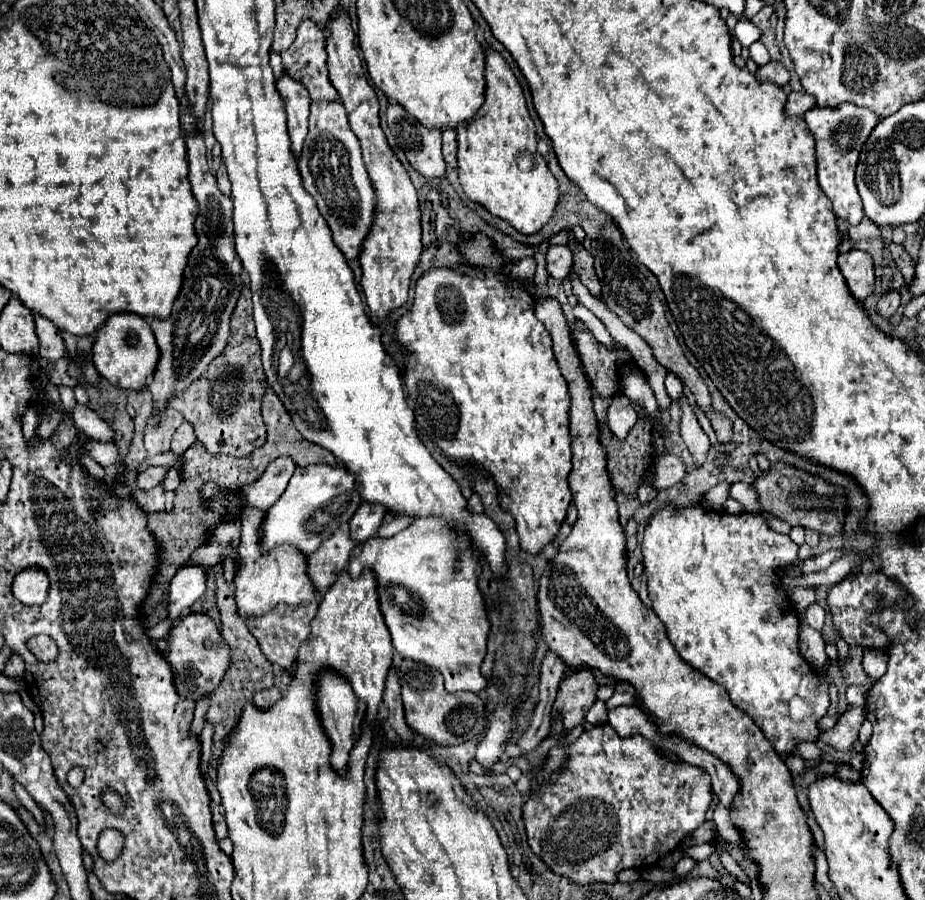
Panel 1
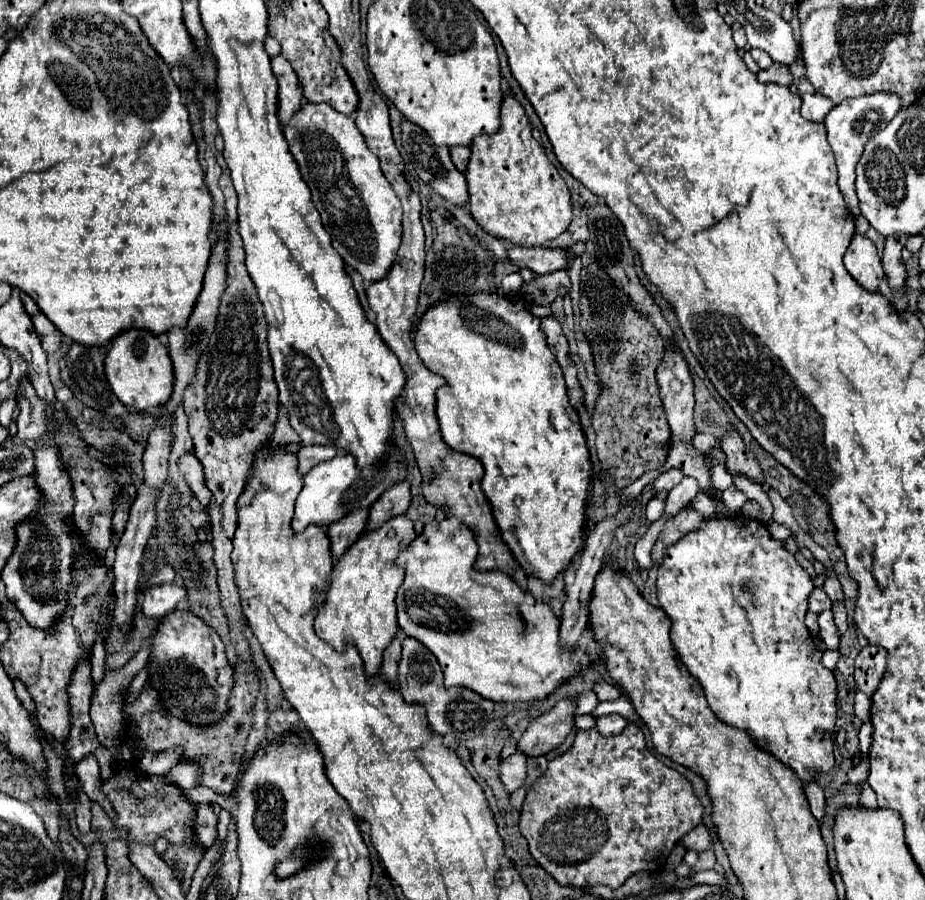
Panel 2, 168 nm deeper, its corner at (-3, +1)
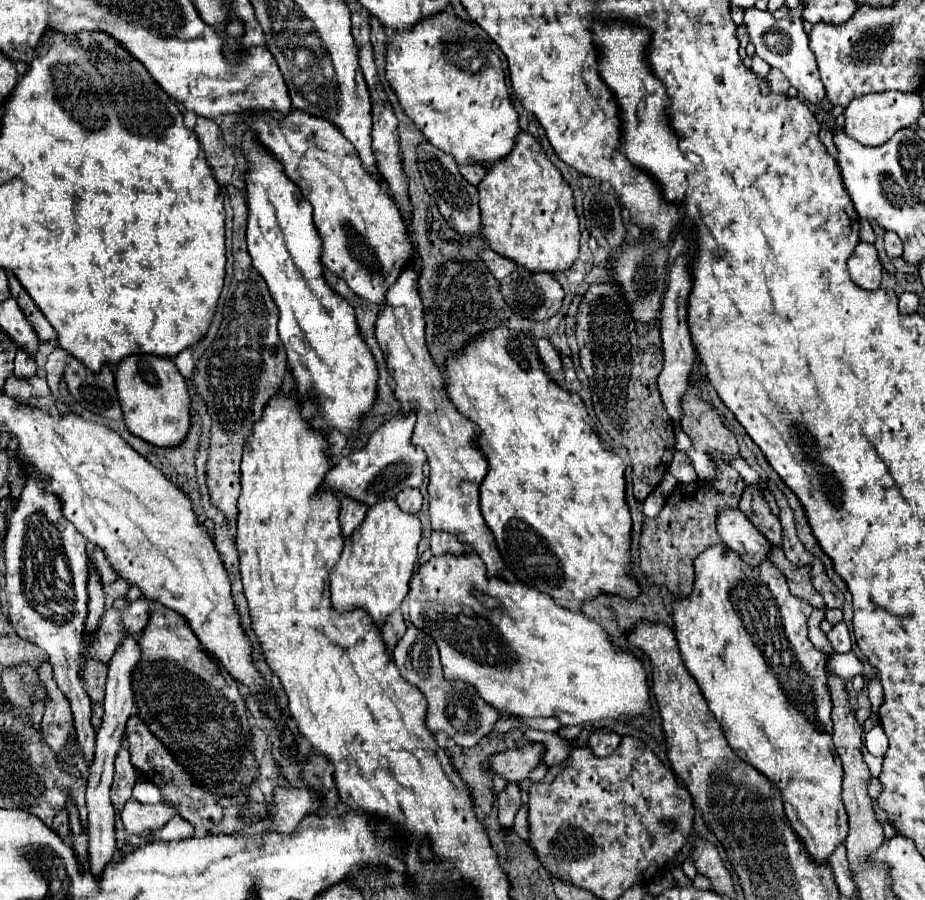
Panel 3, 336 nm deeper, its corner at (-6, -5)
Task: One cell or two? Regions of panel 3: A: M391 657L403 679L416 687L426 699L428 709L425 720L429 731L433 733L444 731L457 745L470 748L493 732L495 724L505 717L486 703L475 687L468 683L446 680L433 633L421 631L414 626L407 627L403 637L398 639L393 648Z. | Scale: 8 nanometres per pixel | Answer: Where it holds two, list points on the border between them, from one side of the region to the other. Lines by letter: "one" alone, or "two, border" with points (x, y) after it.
A: one

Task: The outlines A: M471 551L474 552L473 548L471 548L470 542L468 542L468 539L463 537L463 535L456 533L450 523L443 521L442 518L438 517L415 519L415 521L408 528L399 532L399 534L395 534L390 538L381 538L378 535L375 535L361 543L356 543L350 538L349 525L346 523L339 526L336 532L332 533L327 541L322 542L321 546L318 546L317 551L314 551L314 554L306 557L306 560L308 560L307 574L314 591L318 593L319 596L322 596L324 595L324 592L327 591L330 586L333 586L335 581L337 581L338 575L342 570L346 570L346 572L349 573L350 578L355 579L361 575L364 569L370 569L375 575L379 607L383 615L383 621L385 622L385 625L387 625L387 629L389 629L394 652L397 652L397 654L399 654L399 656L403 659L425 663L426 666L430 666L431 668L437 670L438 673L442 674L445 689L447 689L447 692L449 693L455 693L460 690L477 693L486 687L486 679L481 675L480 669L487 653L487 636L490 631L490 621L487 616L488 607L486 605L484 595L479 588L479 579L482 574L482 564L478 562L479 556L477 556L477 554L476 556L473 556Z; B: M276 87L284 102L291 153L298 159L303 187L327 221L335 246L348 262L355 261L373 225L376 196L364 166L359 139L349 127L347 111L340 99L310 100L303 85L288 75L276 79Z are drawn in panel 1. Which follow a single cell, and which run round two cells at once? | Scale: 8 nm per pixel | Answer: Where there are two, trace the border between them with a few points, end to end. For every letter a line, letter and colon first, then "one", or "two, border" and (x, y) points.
A: two, border (356, 543), (356, 548), (350, 554), (346, 569)
B: two, border (312, 101), (309, 104), (307, 132), (298, 159)

